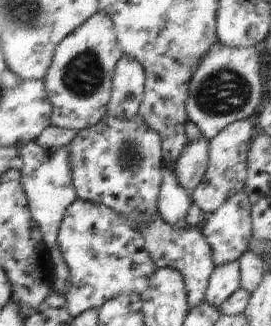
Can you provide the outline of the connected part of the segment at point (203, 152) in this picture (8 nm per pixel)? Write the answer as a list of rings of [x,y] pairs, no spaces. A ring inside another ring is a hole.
[[[205,137],[199,141],[187,143],[181,157],[177,159],[174,171],[175,179],[189,195],[197,189],[197,184],[201,183],[208,161],[209,142]]]

